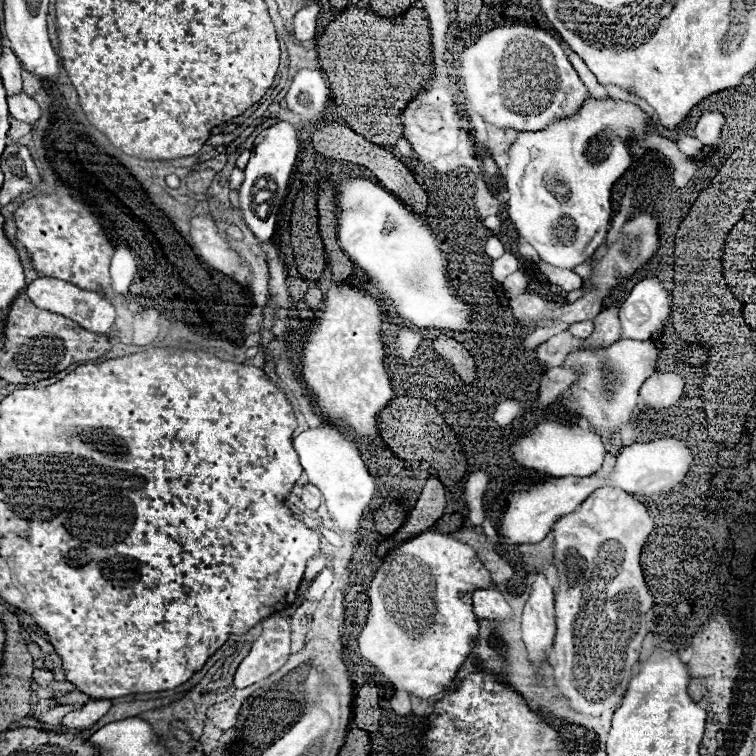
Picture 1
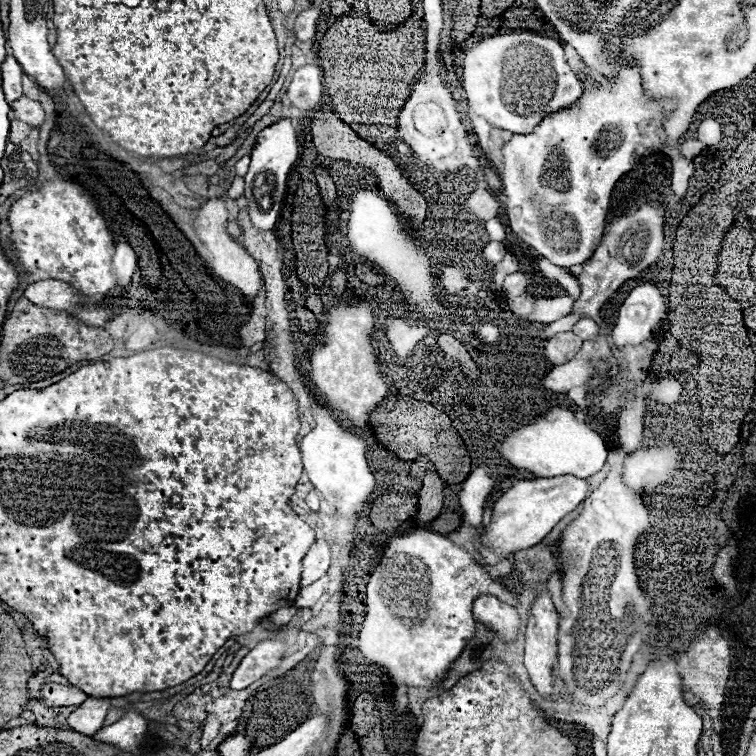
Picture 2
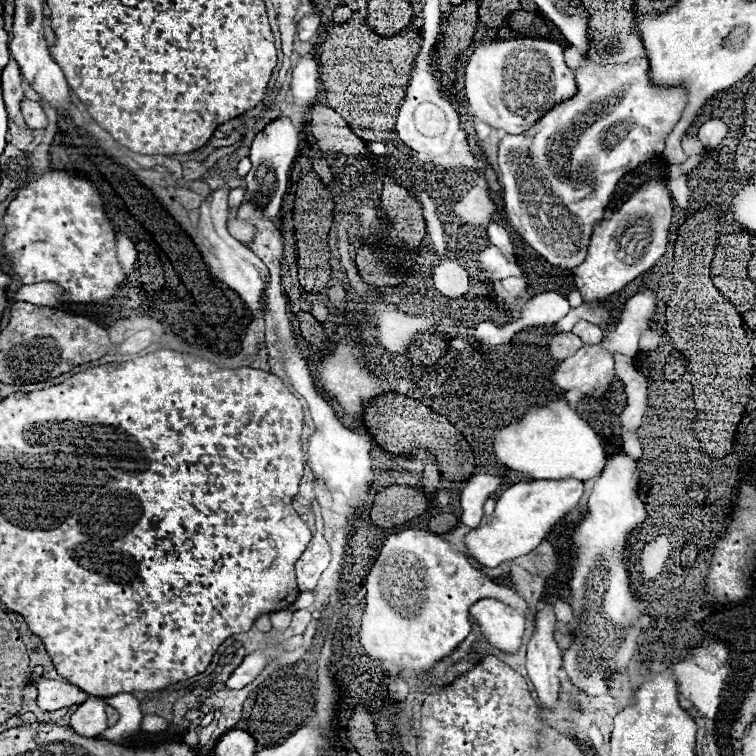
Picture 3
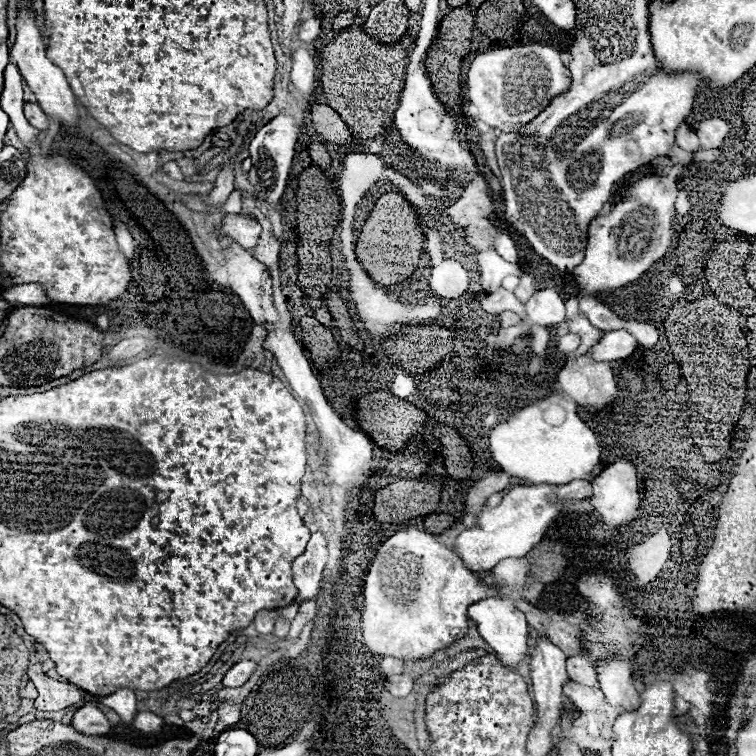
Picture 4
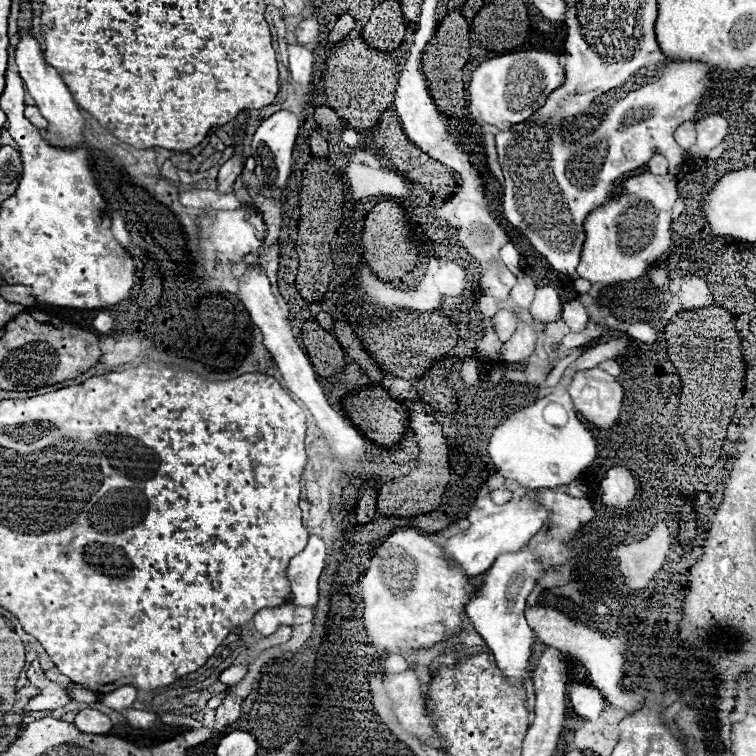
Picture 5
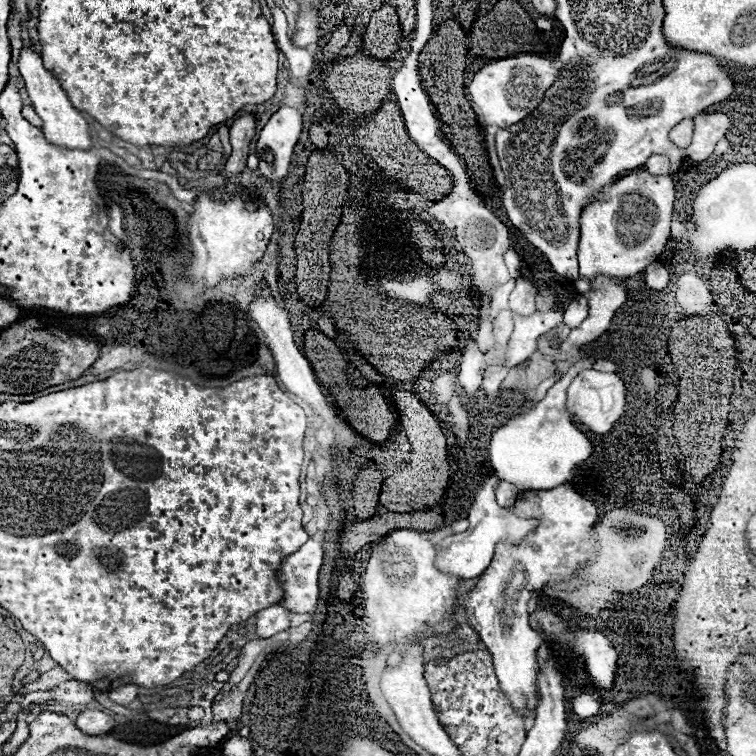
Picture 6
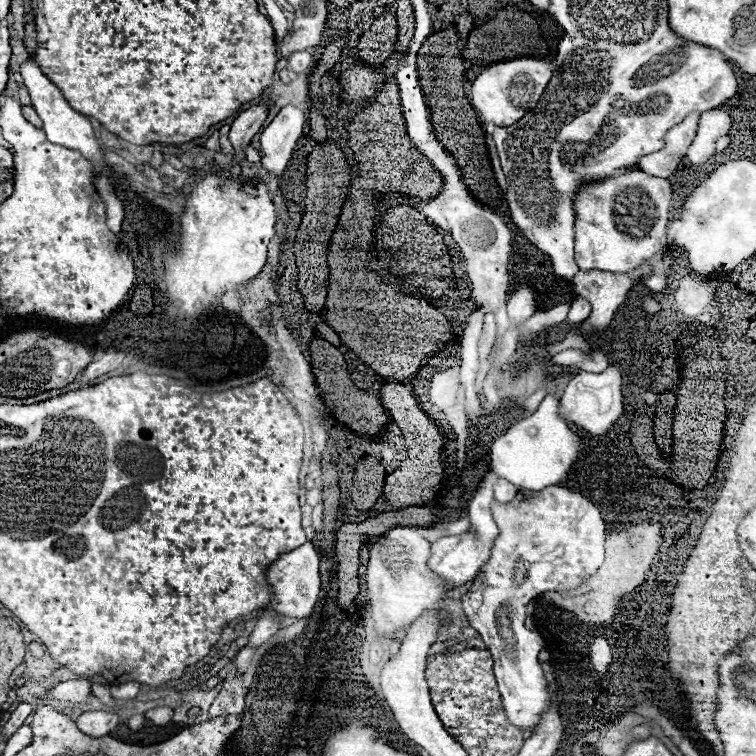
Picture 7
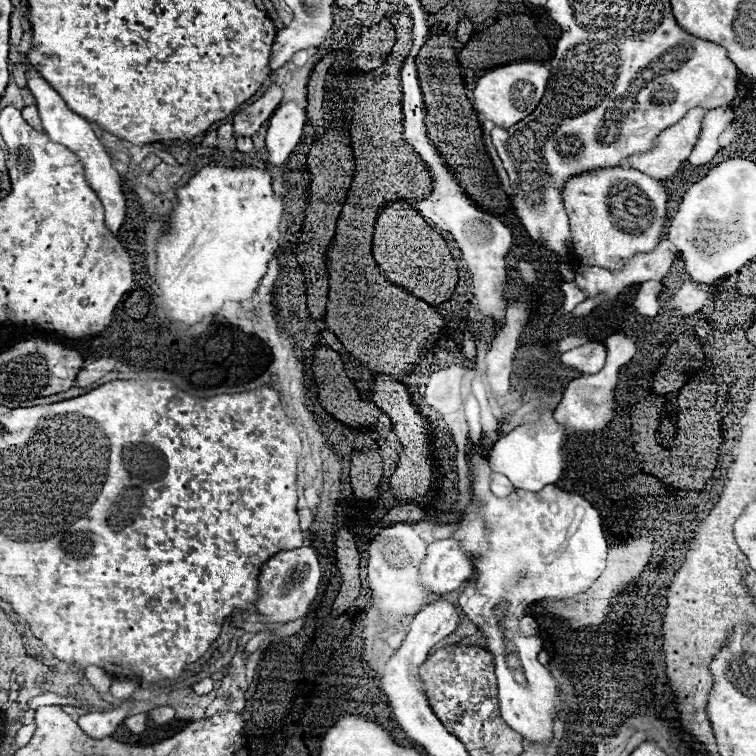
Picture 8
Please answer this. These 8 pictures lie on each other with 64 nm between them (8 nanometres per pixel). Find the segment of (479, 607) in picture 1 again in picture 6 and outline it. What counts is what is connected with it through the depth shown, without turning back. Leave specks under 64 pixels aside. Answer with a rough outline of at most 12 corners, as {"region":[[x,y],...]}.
{"region":[[568,484],[520,492],[538,528],[498,544],[466,594],[502,690],[538,706],[528,598],[596,560],[598,510]]}

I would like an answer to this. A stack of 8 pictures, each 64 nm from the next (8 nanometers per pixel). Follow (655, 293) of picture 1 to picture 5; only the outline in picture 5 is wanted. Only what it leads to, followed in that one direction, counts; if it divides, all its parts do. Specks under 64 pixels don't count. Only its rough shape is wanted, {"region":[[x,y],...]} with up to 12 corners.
{"region":[[628,336],[588,348],[548,396],[492,432],[488,452],[522,488],[556,488],[598,452],[566,384],[622,356]]}

